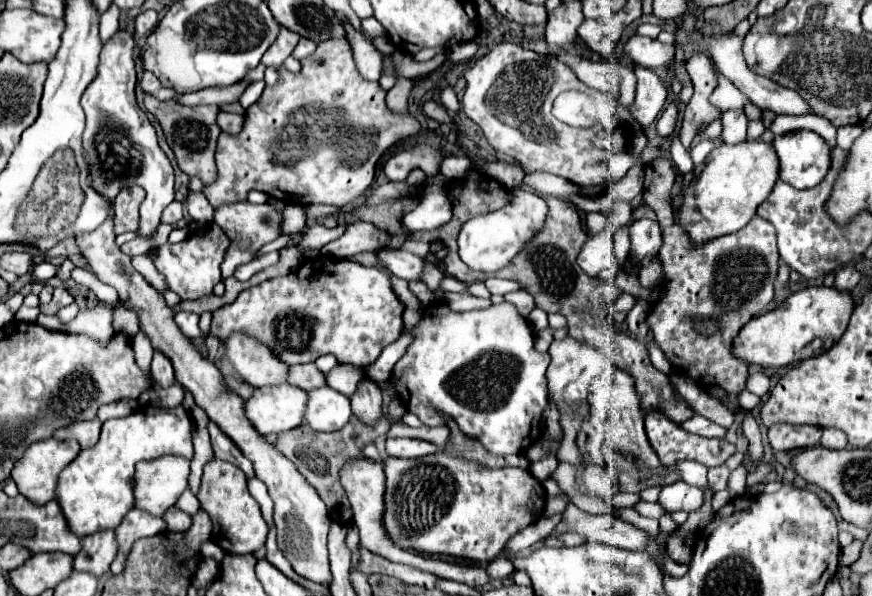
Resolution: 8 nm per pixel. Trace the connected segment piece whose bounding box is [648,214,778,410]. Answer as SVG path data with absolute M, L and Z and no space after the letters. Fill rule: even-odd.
M758 214L736 234L724 234L696 246L684 228L674 224L662 230L664 246L658 258L664 266L662 288L666 296L648 312L650 330L664 350L666 358L686 376L706 386L720 386L728 392L728 408L734 410L736 394L744 390L748 364L732 354L732 342L740 328L760 314L774 296L774 280L778 272L778 248L774 226ZM690 316L712 316L724 324L724 330L712 338L704 338L692 330Z

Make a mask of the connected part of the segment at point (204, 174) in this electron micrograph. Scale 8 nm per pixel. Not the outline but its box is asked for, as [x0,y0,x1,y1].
[144,94,220,186]

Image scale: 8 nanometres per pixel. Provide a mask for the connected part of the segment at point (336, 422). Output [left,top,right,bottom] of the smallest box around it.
[304,386,352,432]

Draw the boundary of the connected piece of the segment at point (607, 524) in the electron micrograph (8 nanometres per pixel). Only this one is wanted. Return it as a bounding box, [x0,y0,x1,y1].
[562,504,648,550]

